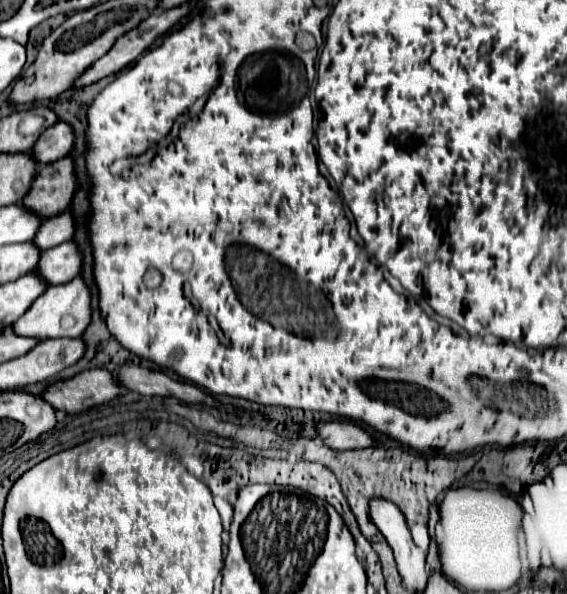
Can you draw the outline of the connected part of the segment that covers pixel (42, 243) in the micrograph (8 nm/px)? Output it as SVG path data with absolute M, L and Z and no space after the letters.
M63 212L59 216L53 216L45 222L41 222L35 238L31 240L39 250L49 250L57 244L63 244L73 238L73 218L69 212Z

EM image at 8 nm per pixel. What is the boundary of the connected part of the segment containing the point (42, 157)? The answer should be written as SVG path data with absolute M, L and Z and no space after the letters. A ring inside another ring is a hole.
M57 122L39 136L39 140L31 150L31 156L37 164L51 164L59 158L65 158L71 148L73 148L73 130L69 128L69 124Z

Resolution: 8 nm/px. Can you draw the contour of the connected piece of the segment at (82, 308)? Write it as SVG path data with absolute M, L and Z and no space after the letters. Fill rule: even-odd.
M73 278L67 284L59 286L49 286L33 304L31 308L13 324L13 332L17 336L25 338L37 338L37 340L47 340L47 338L79 338L81 332L89 324L89 288L81 278Z

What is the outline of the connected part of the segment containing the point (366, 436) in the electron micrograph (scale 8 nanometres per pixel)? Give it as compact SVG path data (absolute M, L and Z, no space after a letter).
M327 422L317 426L317 430L319 430L319 436L325 440L325 446L333 450L355 450L355 448L379 446L369 432L365 432L361 426L353 422Z

